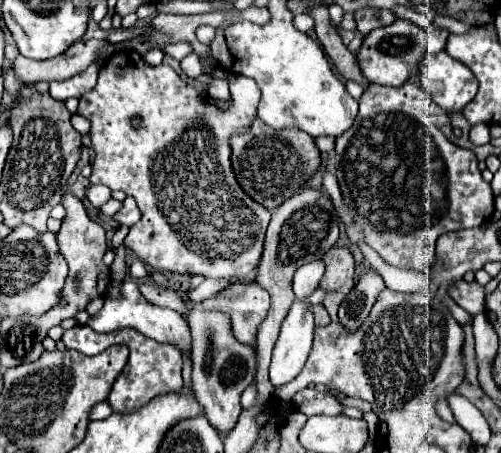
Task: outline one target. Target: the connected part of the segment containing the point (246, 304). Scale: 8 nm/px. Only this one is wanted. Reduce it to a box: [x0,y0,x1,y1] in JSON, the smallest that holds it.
[202,284,270,346]

